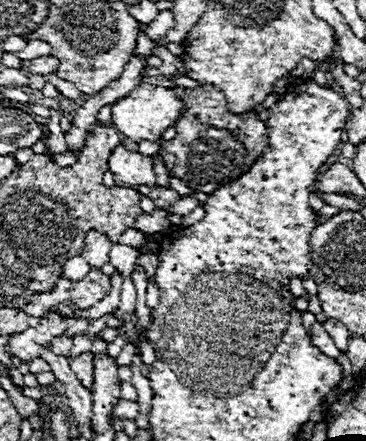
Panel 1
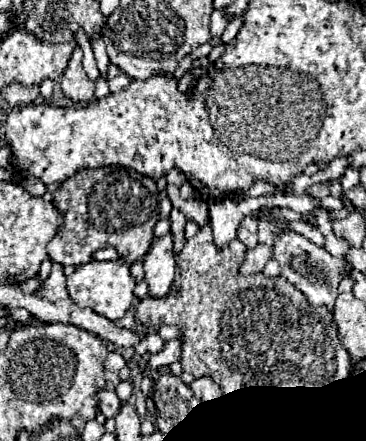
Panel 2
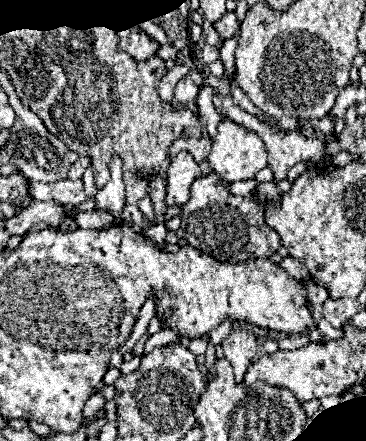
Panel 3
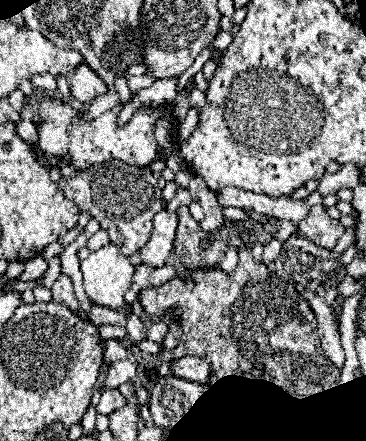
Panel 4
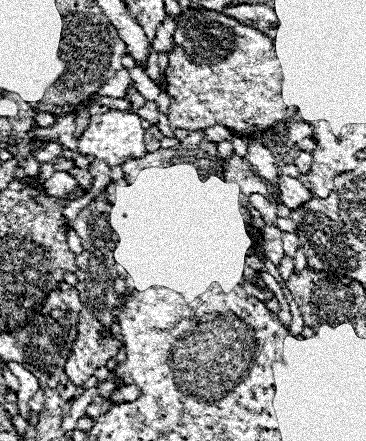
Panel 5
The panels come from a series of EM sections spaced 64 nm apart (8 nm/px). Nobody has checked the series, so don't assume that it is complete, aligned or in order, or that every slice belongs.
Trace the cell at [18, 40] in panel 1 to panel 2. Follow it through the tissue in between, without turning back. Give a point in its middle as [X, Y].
[93, 431]

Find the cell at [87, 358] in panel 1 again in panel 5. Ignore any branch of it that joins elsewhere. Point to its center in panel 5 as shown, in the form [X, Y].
[99, 227]

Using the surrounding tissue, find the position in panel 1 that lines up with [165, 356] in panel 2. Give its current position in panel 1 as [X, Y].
[55, 138]

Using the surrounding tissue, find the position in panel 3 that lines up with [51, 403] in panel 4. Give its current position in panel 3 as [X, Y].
[281, 18]

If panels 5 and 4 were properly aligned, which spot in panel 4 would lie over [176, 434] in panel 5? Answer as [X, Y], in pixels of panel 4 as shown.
[358, 117]

